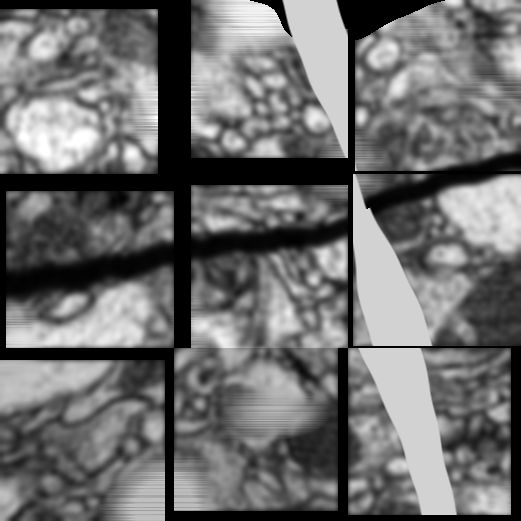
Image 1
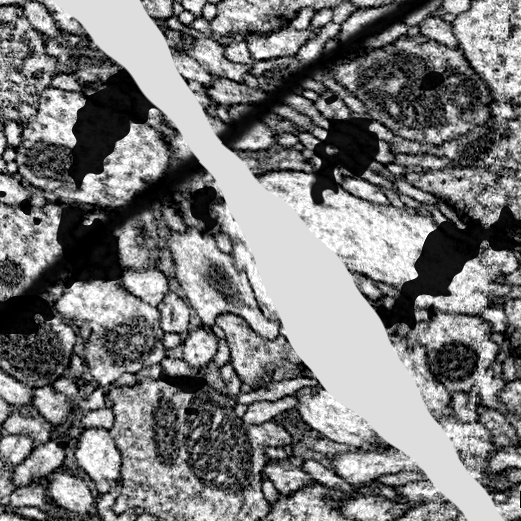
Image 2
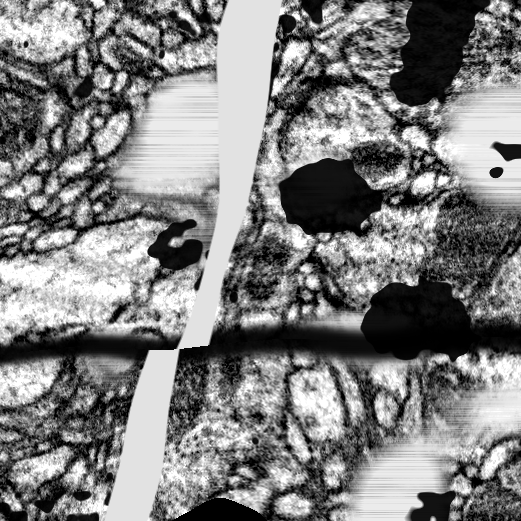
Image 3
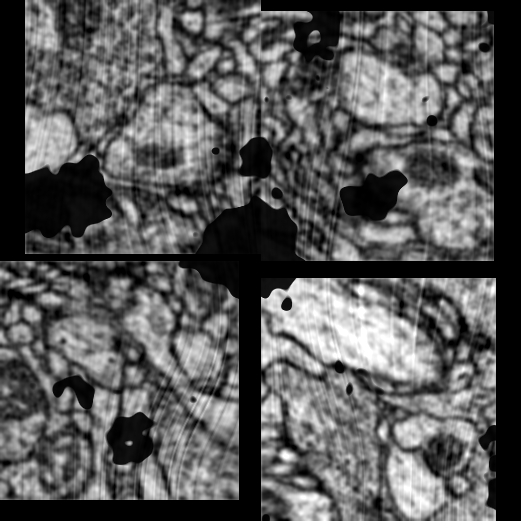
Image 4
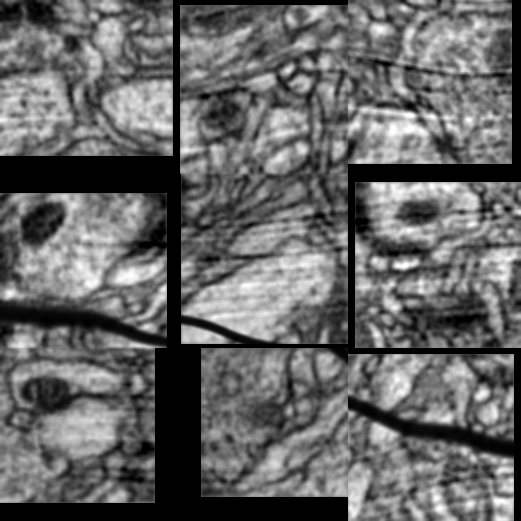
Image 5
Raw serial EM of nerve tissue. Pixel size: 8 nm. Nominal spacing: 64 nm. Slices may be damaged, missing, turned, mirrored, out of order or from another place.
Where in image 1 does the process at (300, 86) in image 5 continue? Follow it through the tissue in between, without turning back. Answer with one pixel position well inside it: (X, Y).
(233, 142)

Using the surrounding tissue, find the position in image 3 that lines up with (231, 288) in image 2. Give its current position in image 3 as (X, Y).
(153, 305)

